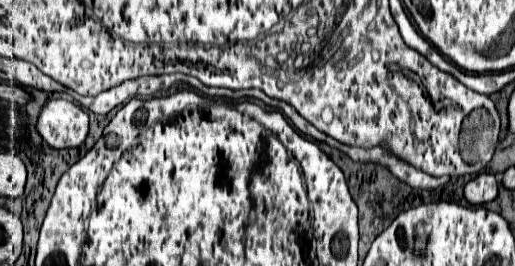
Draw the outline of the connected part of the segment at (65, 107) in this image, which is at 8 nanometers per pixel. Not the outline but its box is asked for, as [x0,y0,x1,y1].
[36,100,90,148]

